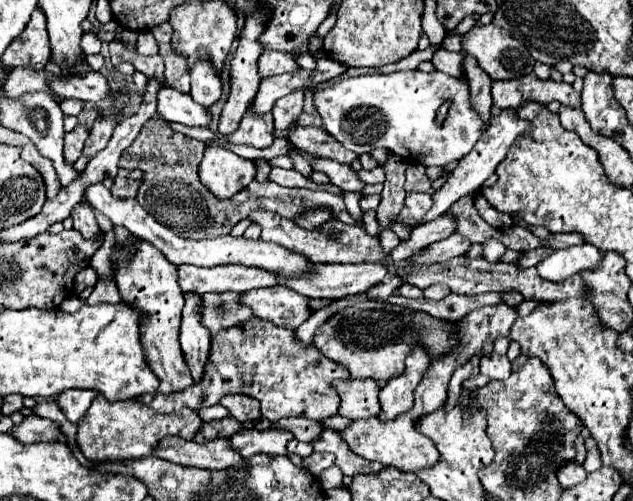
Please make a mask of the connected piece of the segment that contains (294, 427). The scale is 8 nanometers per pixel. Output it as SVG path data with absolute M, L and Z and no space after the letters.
M290 417L290 419L280 419L274 423L276 429L288 429L294 433L294 437L298 437L300 441L316 441L320 439L322 433L322 425L318 421L310 421L304 417Z

